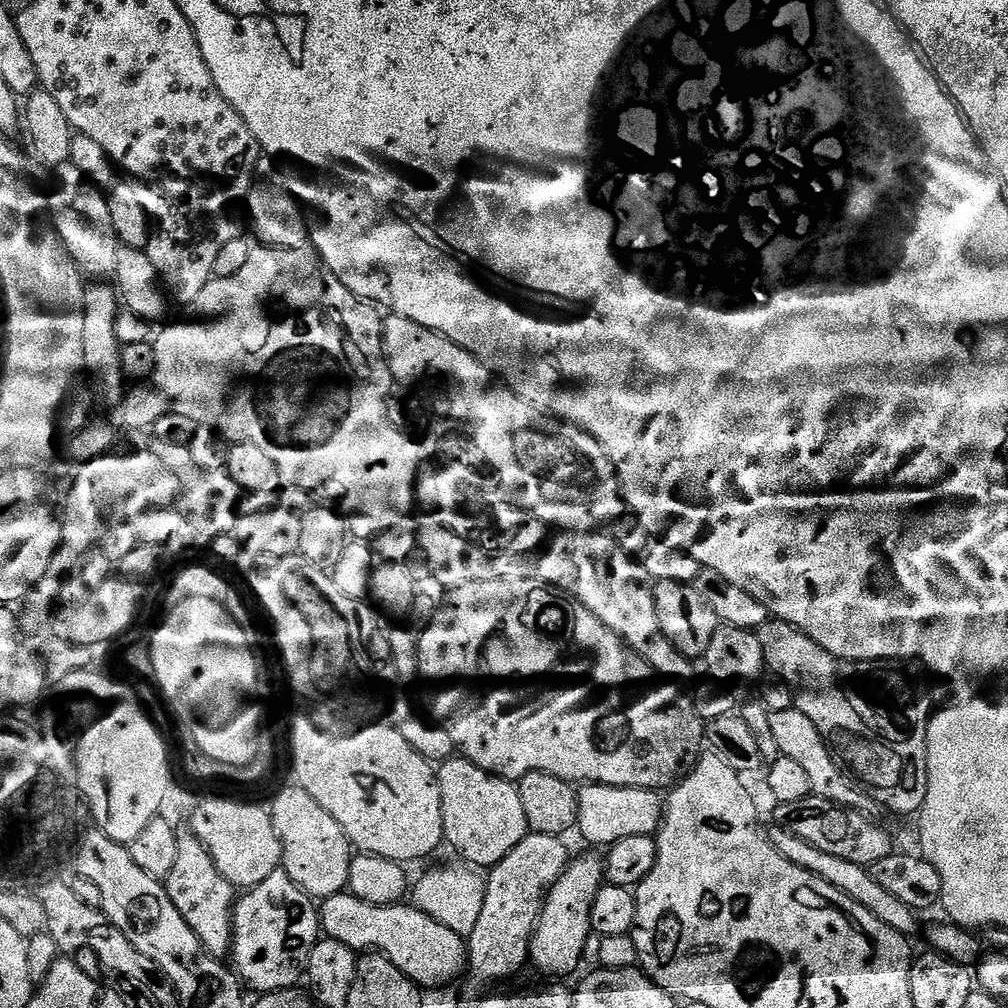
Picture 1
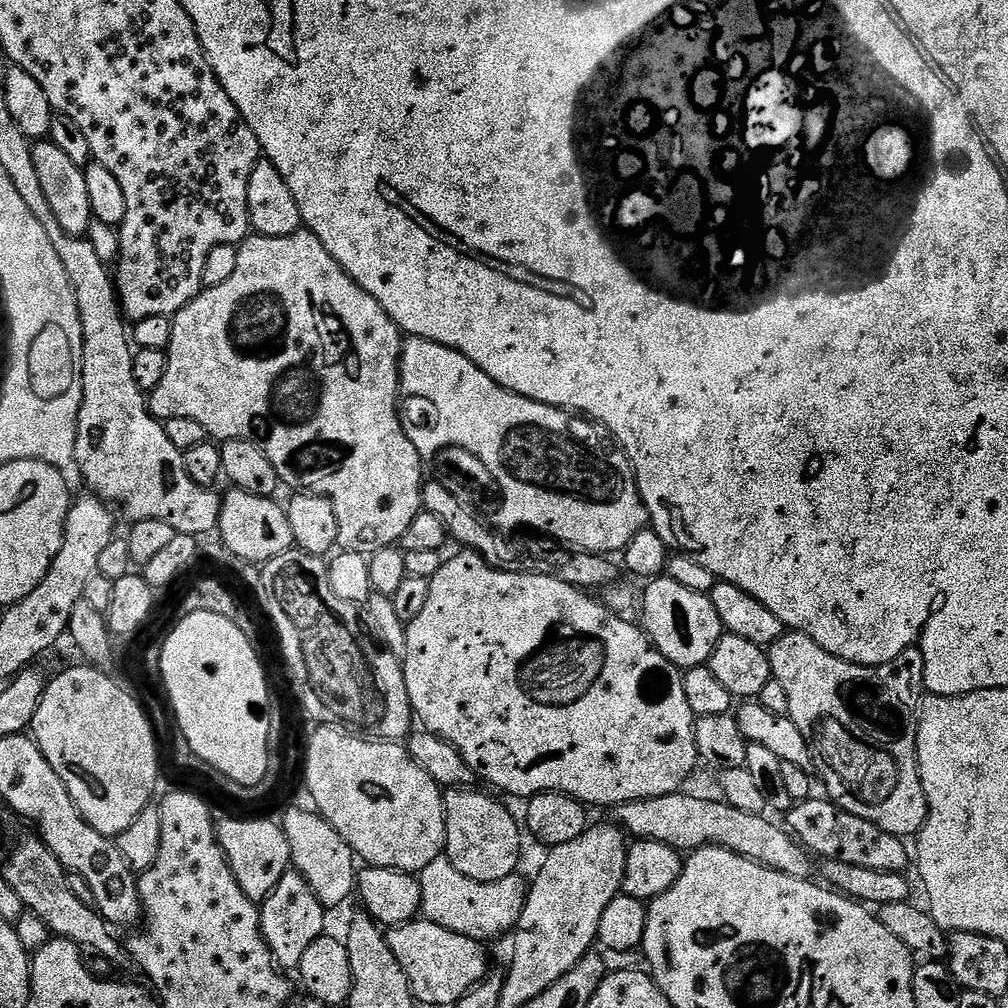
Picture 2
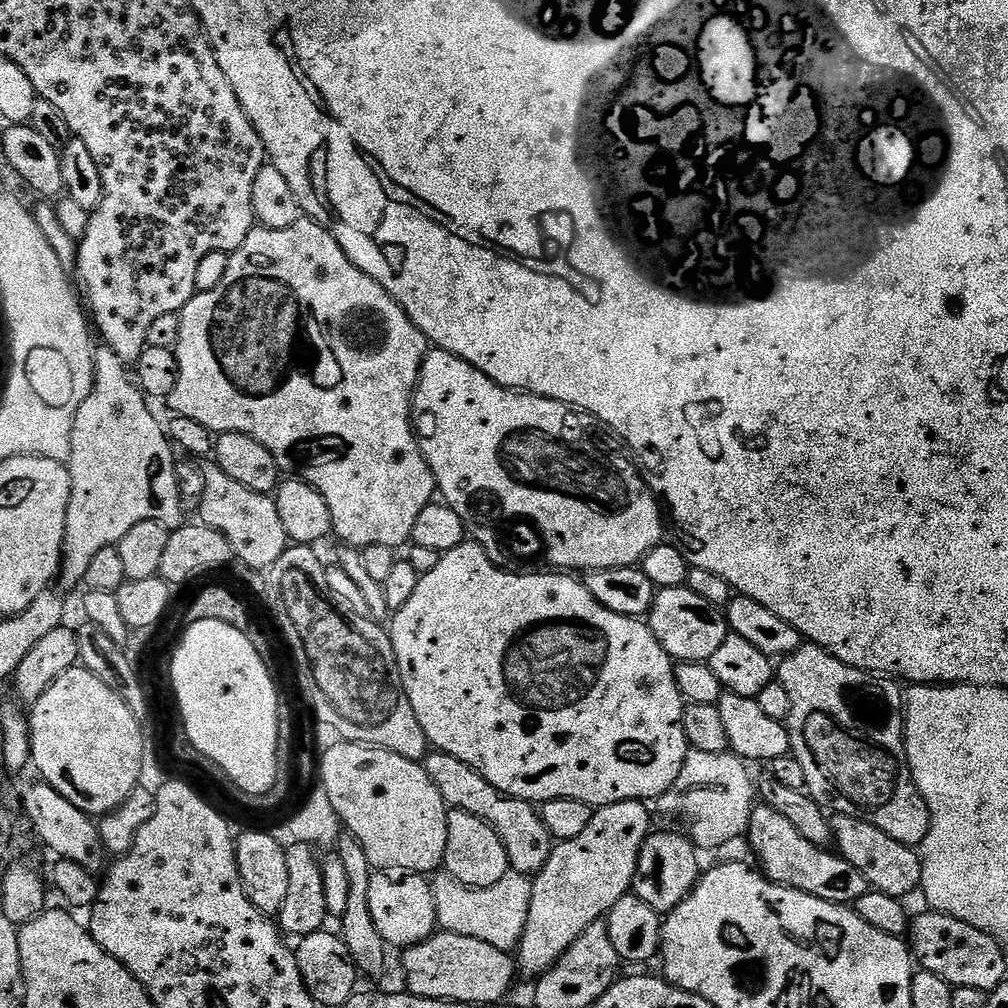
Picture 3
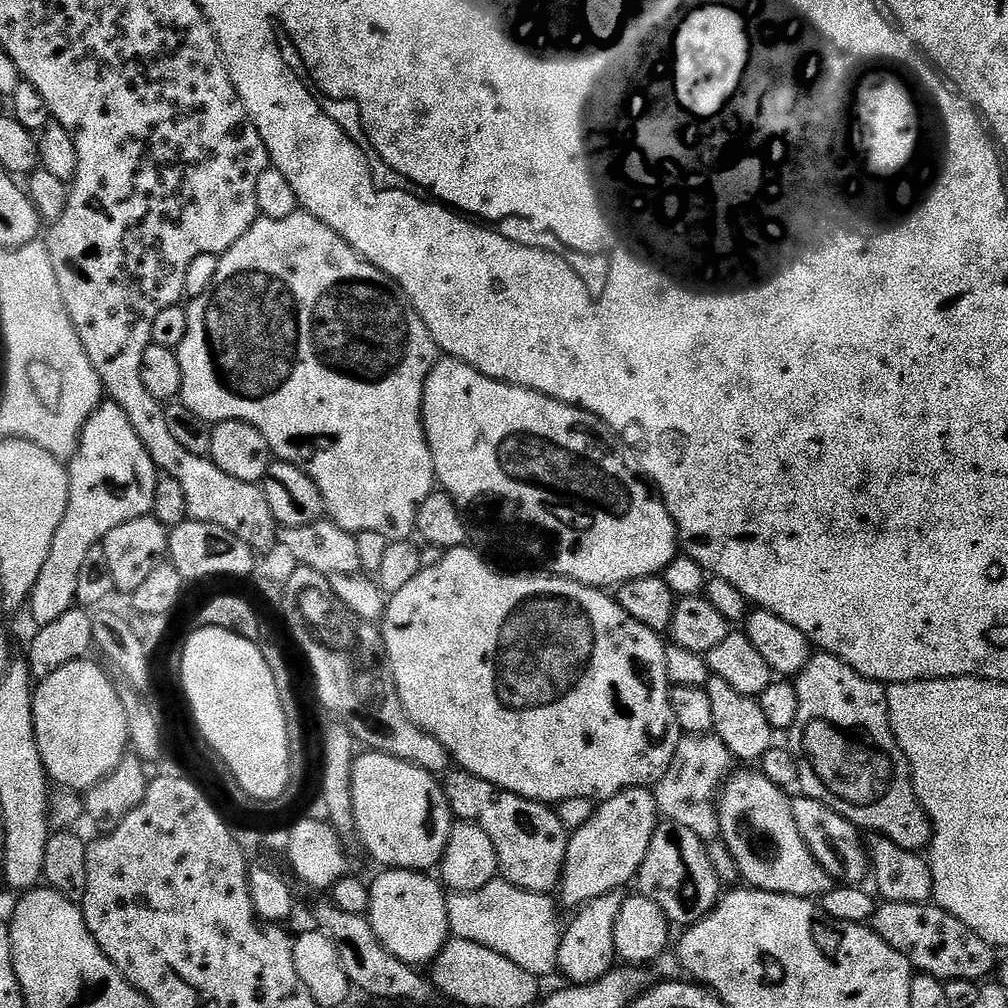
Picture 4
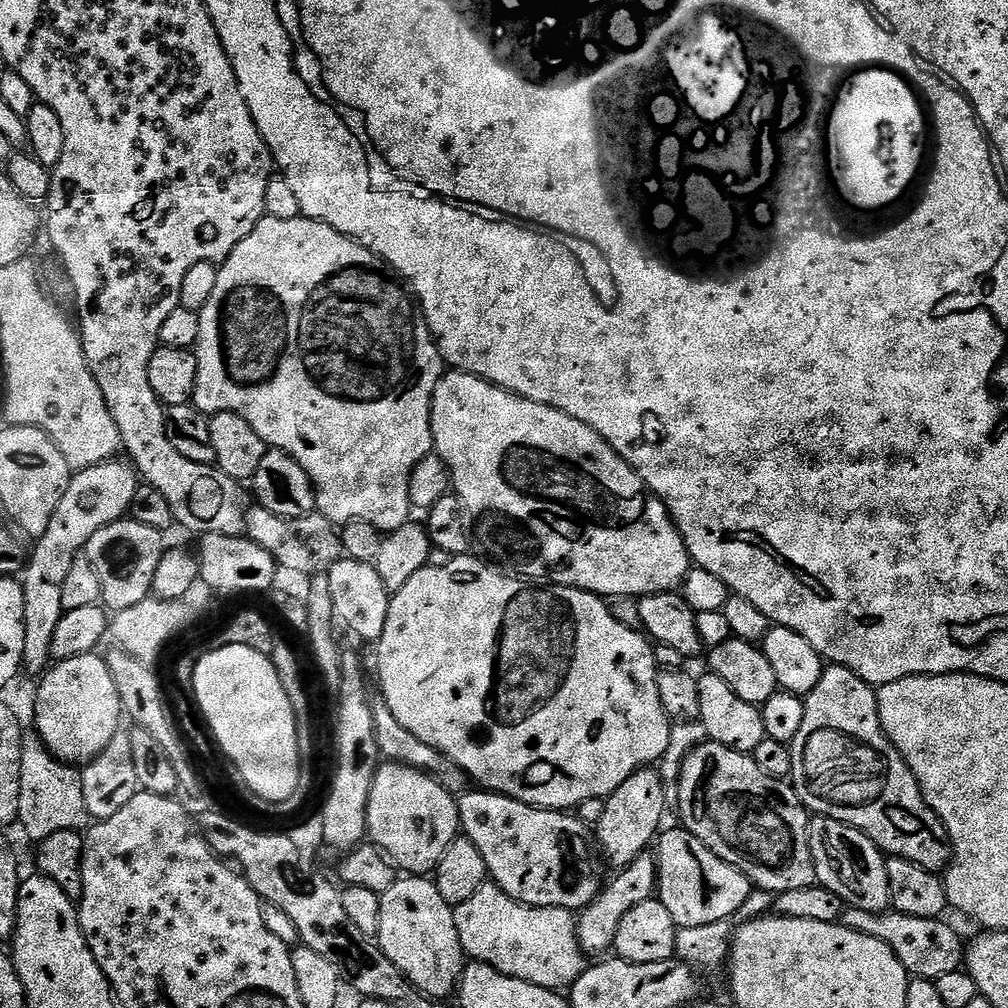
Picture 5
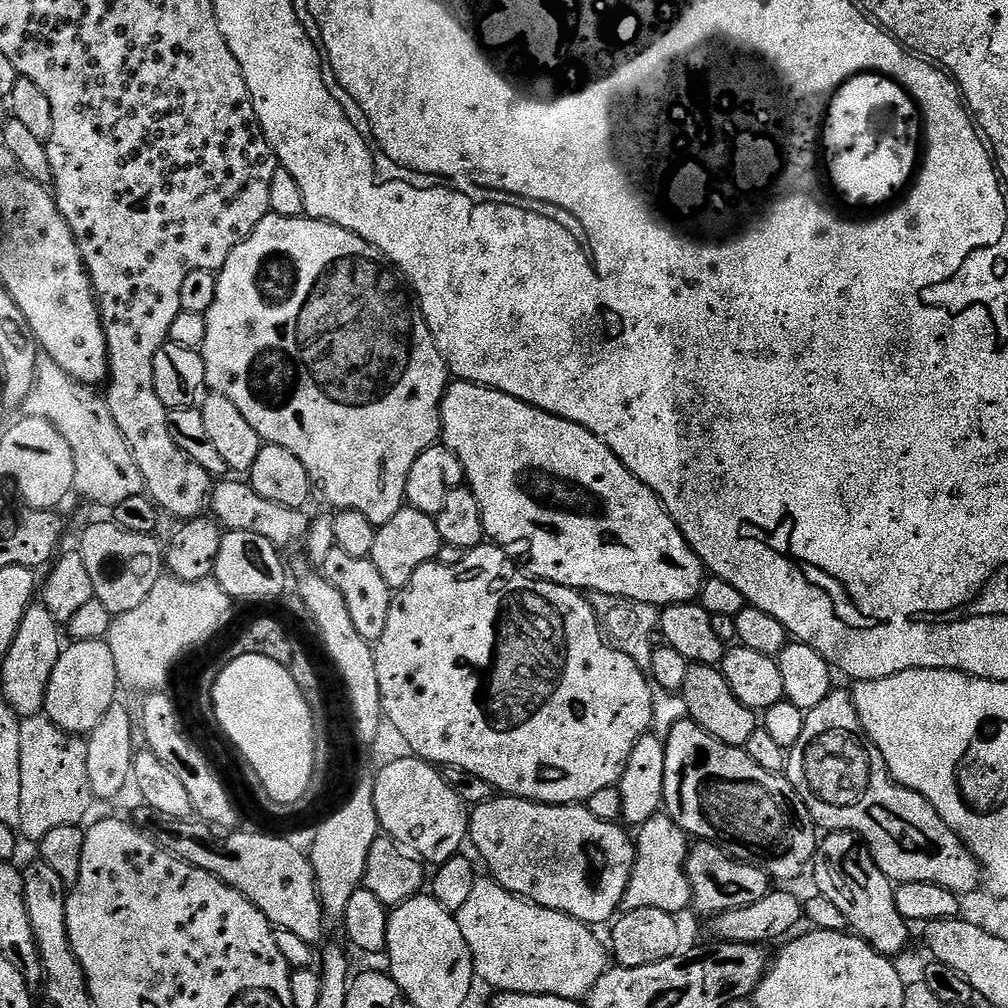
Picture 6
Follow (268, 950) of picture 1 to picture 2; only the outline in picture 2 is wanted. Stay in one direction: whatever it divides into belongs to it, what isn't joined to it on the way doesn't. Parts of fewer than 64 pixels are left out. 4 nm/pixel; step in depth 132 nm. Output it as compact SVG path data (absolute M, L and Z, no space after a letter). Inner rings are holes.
M290 870L282 874L282 882L274 886L272 893L259 905L260 929L264 935L264 941L268 943L268 949L272 952L272 958L281 969L299 969L302 954L306 954L310 942L325 935L324 915L326 909L318 902L314 890L302 878L302 874Z

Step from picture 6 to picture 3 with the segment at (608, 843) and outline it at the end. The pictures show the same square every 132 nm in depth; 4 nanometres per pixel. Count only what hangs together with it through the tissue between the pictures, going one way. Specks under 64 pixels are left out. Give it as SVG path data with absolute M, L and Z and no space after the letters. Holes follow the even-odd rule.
M429 751L422 763L430 782L438 786L438 794L442 794L449 809L469 812L482 818L495 830L498 838L502 838L511 871L532 878L542 870L542 866L546 866L554 841L539 811L527 800L514 800L511 796L501 794L497 788L490 786L490 782L486 782L486 778L482 778L482 774L478 774L478 770L466 766L466 762L458 762L458 758L445 752Z

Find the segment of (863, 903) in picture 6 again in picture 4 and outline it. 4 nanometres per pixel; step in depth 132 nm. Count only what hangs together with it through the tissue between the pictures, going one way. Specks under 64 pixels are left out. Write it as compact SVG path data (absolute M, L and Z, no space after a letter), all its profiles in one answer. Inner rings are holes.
M803 794L797 796L798 798L792 800L794 822L798 822L798 830L816 861L829 872L833 881L844 886L863 885L863 880L869 879L870 865L865 841L859 840L859 836L862 836L861 829L842 818L842 814L827 808L822 802Z

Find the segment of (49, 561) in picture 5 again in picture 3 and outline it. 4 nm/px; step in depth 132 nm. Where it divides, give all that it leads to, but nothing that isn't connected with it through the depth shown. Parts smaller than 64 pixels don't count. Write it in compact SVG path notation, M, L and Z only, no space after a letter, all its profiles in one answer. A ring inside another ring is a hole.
M97 347L92 365L96 368L92 379L93 386L86 402L82 402L74 418L72 457L66 461L72 479L72 489L66 510L64 558L60 562L58 580L68 588L81 587L94 554L98 554L98 550L119 545L120 540L126 538L126 534L130 534L134 526L138 526L138 522L153 520L169 530L183 528L186 523L186 513L180 501L176 477L178 456L165 425L156 421L155 414L148 409L149 401L141 392L133 373L126 362L118 358L118 354L114 354L112 348Z

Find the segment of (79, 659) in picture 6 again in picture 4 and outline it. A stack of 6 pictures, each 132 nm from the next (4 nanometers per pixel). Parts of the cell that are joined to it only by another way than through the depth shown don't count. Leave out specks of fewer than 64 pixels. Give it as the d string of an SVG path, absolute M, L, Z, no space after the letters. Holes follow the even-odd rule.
M92 658L70 662L58 670L54 670L54 674L50 674L45 680L39 681L34 688L32 709L34 710L34 726L36 727L36 737L38 738L38 750L42 754L42 762L48 772L48 779L53 785L61 784L61 786L64 787L61 789L67 790L69 793L84 794L93 788L95 784L102 783L102 781L124 761L125 755L129 751L130 745L128 742L128 727L126 726L126 710L120 701L120 693L117 685L112 685L111 678L92 661Z

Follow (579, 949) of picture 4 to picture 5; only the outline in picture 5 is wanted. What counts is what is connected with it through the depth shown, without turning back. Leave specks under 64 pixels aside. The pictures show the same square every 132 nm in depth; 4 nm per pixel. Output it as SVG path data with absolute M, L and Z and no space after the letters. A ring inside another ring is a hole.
M645 854L634 858L626 867L619 869L615 873L616 877L612 881L605 883L600 889L600 893L592 899L591 904L587 904L579 913L576 922L576 933L580 949L585 954L592 952L604 952L613 947L616 942L616 928L622 922L626 914L638 902L646 902L657 895L656 891L656 858L655 855Z

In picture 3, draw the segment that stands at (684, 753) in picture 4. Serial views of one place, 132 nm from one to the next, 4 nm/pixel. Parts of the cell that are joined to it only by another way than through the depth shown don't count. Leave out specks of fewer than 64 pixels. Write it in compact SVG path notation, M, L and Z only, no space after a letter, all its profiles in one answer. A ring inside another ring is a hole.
M689 749L686 762L674 784L659 797L660 813L690 822L689 839L699 850L716 850L747 833L756 804L756 786L751 782L747 763L733 752L711 754Z

